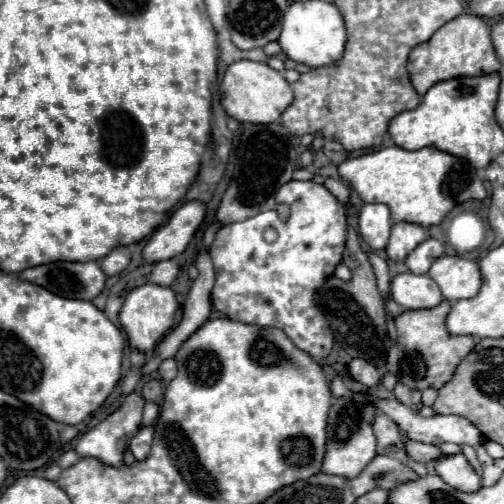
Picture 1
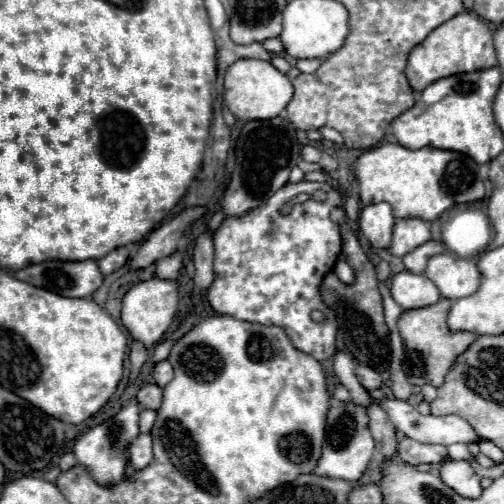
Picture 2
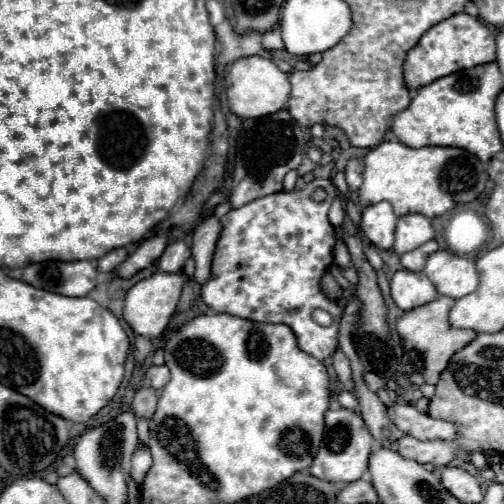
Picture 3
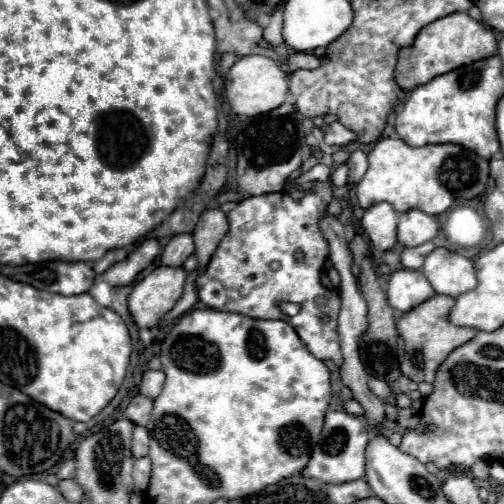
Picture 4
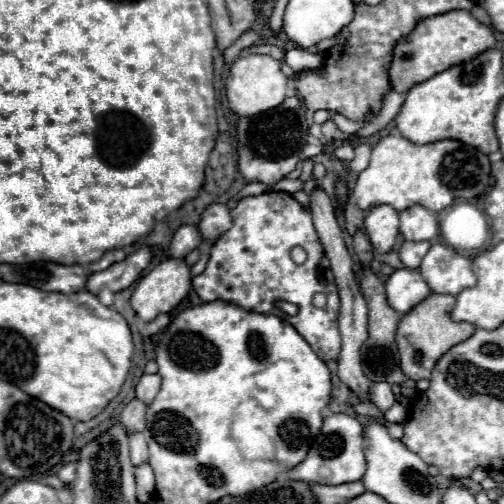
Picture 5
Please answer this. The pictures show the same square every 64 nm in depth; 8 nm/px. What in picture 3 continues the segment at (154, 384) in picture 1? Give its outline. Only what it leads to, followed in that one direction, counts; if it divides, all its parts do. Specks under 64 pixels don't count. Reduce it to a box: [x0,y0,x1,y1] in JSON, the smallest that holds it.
[130,386,158,418]

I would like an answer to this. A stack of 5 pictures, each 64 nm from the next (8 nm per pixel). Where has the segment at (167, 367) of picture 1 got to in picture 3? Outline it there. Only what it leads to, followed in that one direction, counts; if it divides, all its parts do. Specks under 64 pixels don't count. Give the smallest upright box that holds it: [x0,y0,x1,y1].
[146,366,170,392]

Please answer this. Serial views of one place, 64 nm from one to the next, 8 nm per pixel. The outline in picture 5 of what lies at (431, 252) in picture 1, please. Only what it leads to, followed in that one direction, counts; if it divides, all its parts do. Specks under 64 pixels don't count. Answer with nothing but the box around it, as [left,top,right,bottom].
[400,240,430,268]

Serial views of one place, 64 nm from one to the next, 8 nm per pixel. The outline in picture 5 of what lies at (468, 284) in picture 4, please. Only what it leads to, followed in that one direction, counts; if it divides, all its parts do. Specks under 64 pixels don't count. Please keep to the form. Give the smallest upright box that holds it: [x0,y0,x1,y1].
[418,242,476,296]

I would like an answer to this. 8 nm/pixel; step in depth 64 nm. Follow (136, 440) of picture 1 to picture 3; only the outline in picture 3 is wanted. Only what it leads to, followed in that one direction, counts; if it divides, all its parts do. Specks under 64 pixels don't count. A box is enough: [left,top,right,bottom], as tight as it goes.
[132,444,152,486]

